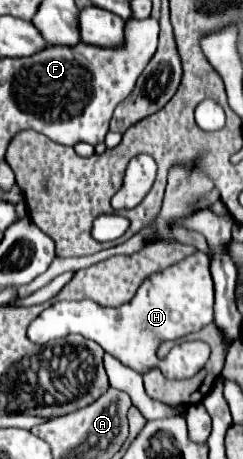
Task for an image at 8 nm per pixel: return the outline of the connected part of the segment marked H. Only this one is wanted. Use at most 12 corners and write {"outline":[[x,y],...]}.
{"outline":[[207,254],[151,274],[133,300],[55,302],[29,324],[47,344],[83,334],[125,366],[213,322]]}

